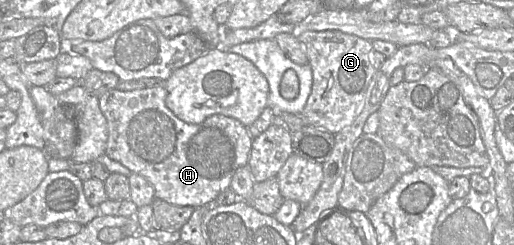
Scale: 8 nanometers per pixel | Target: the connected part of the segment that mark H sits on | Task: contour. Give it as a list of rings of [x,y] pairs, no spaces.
[[[163,84],[131,91],[115,88],[101,95],[99,105],[109,131],[105,154],[143,176],[154,187],[155,198],[177,206],[214,205],[216,197],[230,187],[235,172],[247,166],[253,138],[239,120],[221,114],[209,116],[197,124],[184,122],[166,106],[166,97]]]

